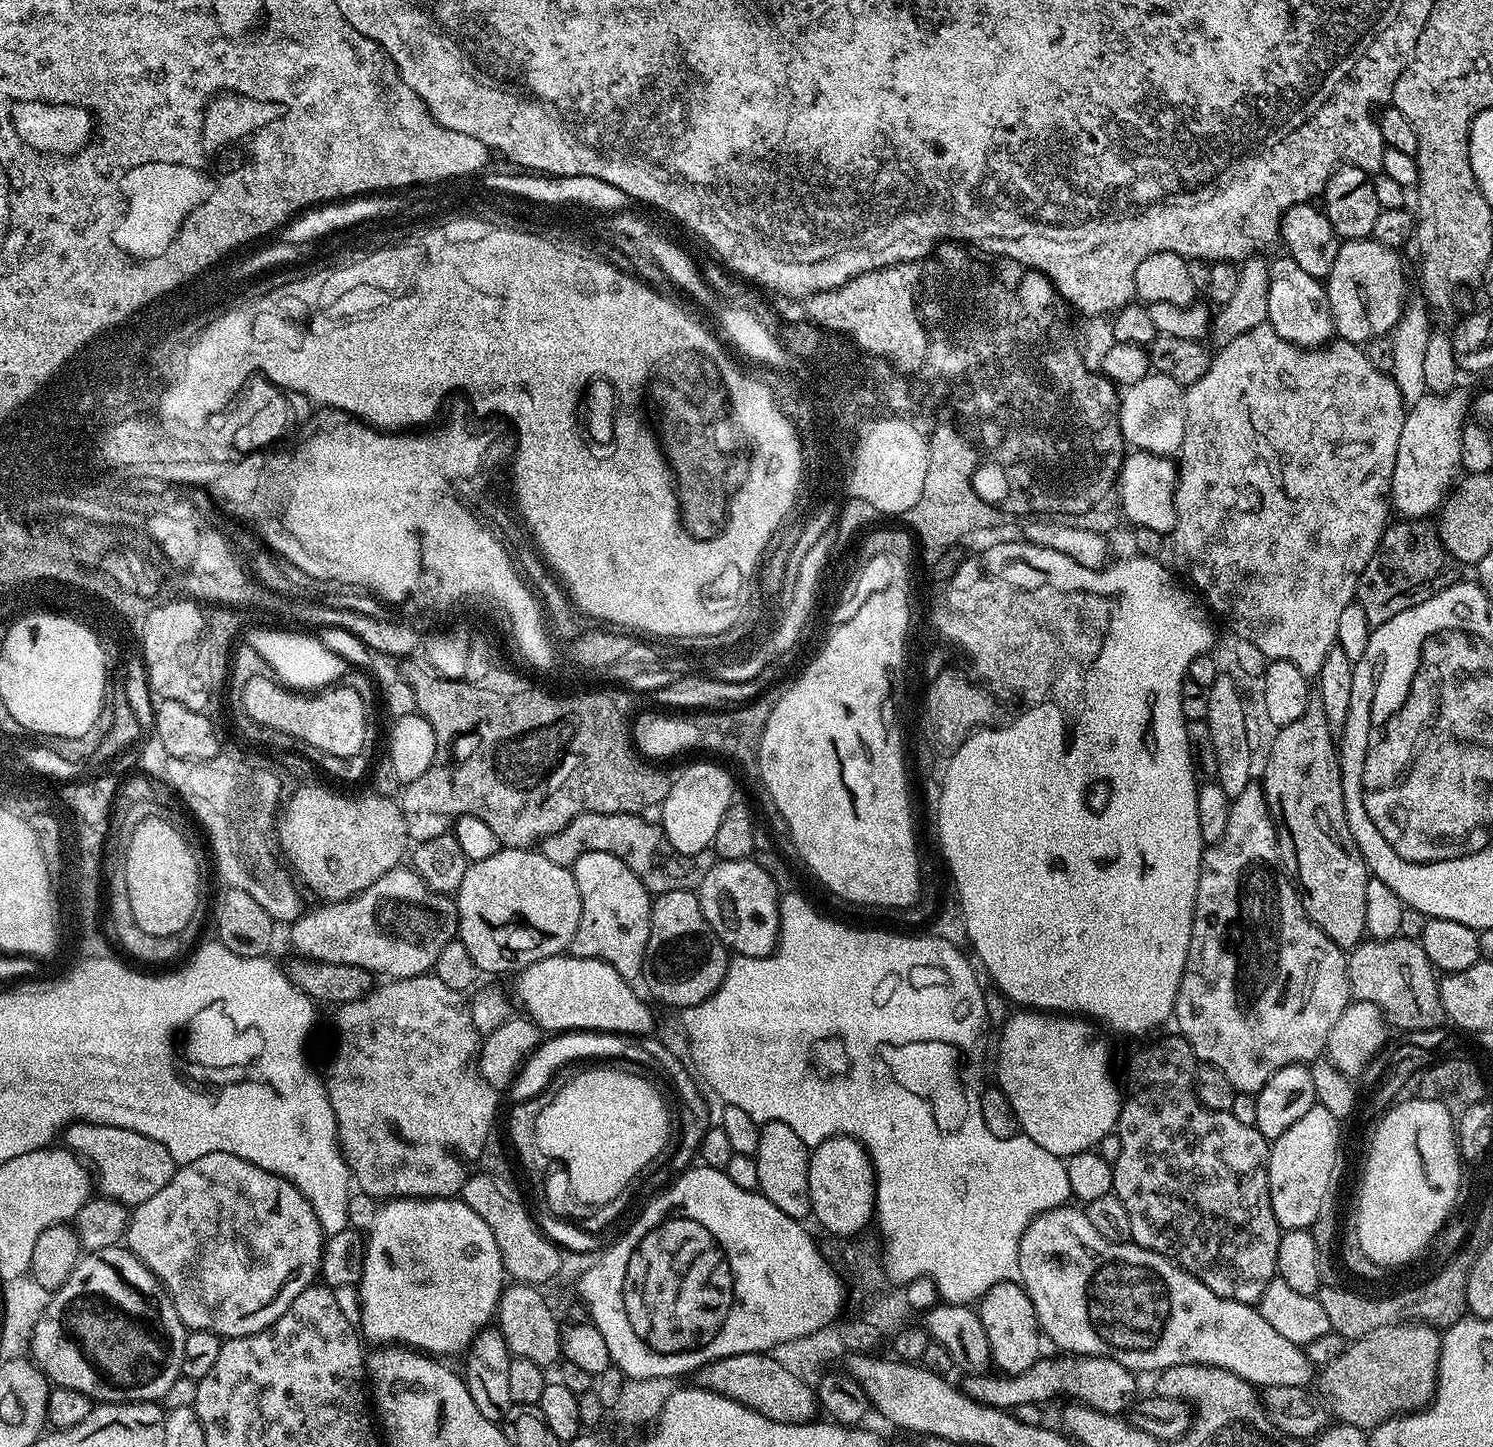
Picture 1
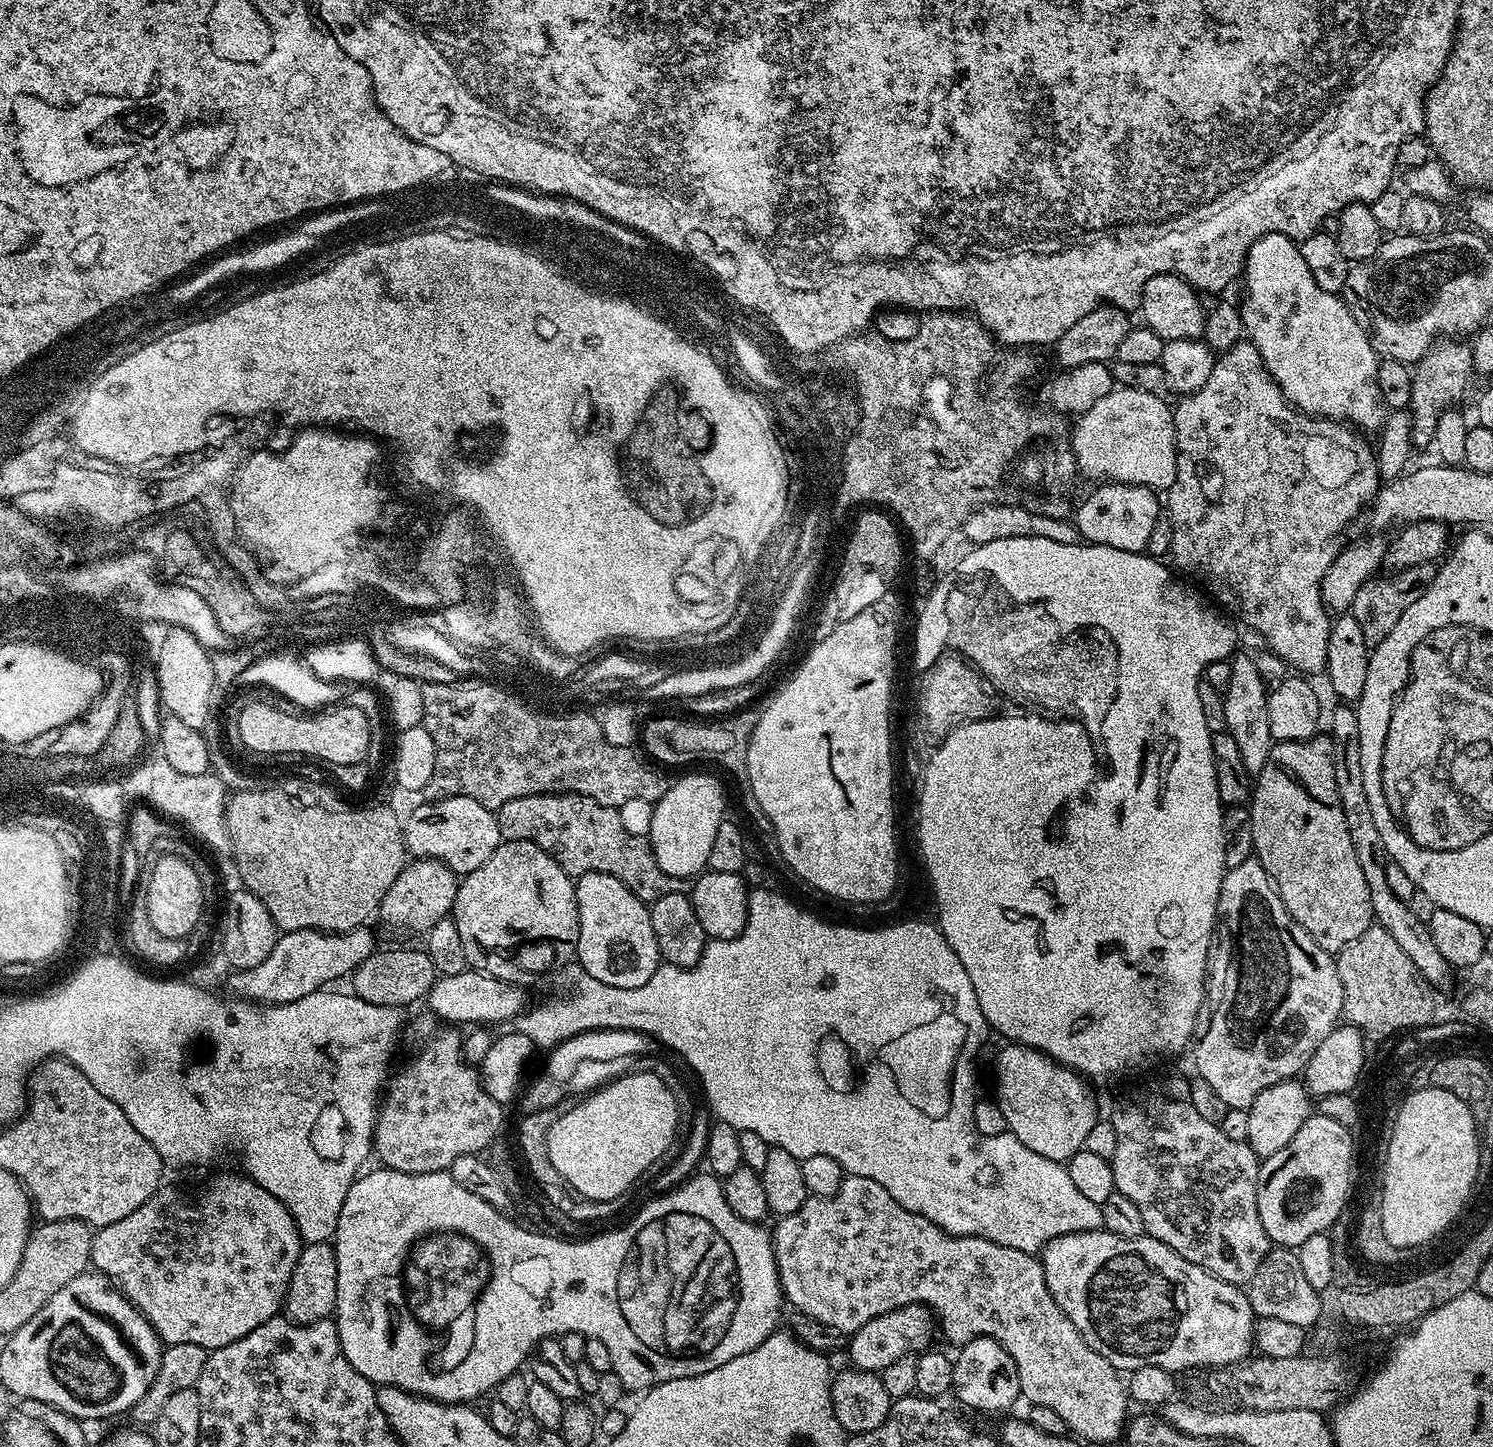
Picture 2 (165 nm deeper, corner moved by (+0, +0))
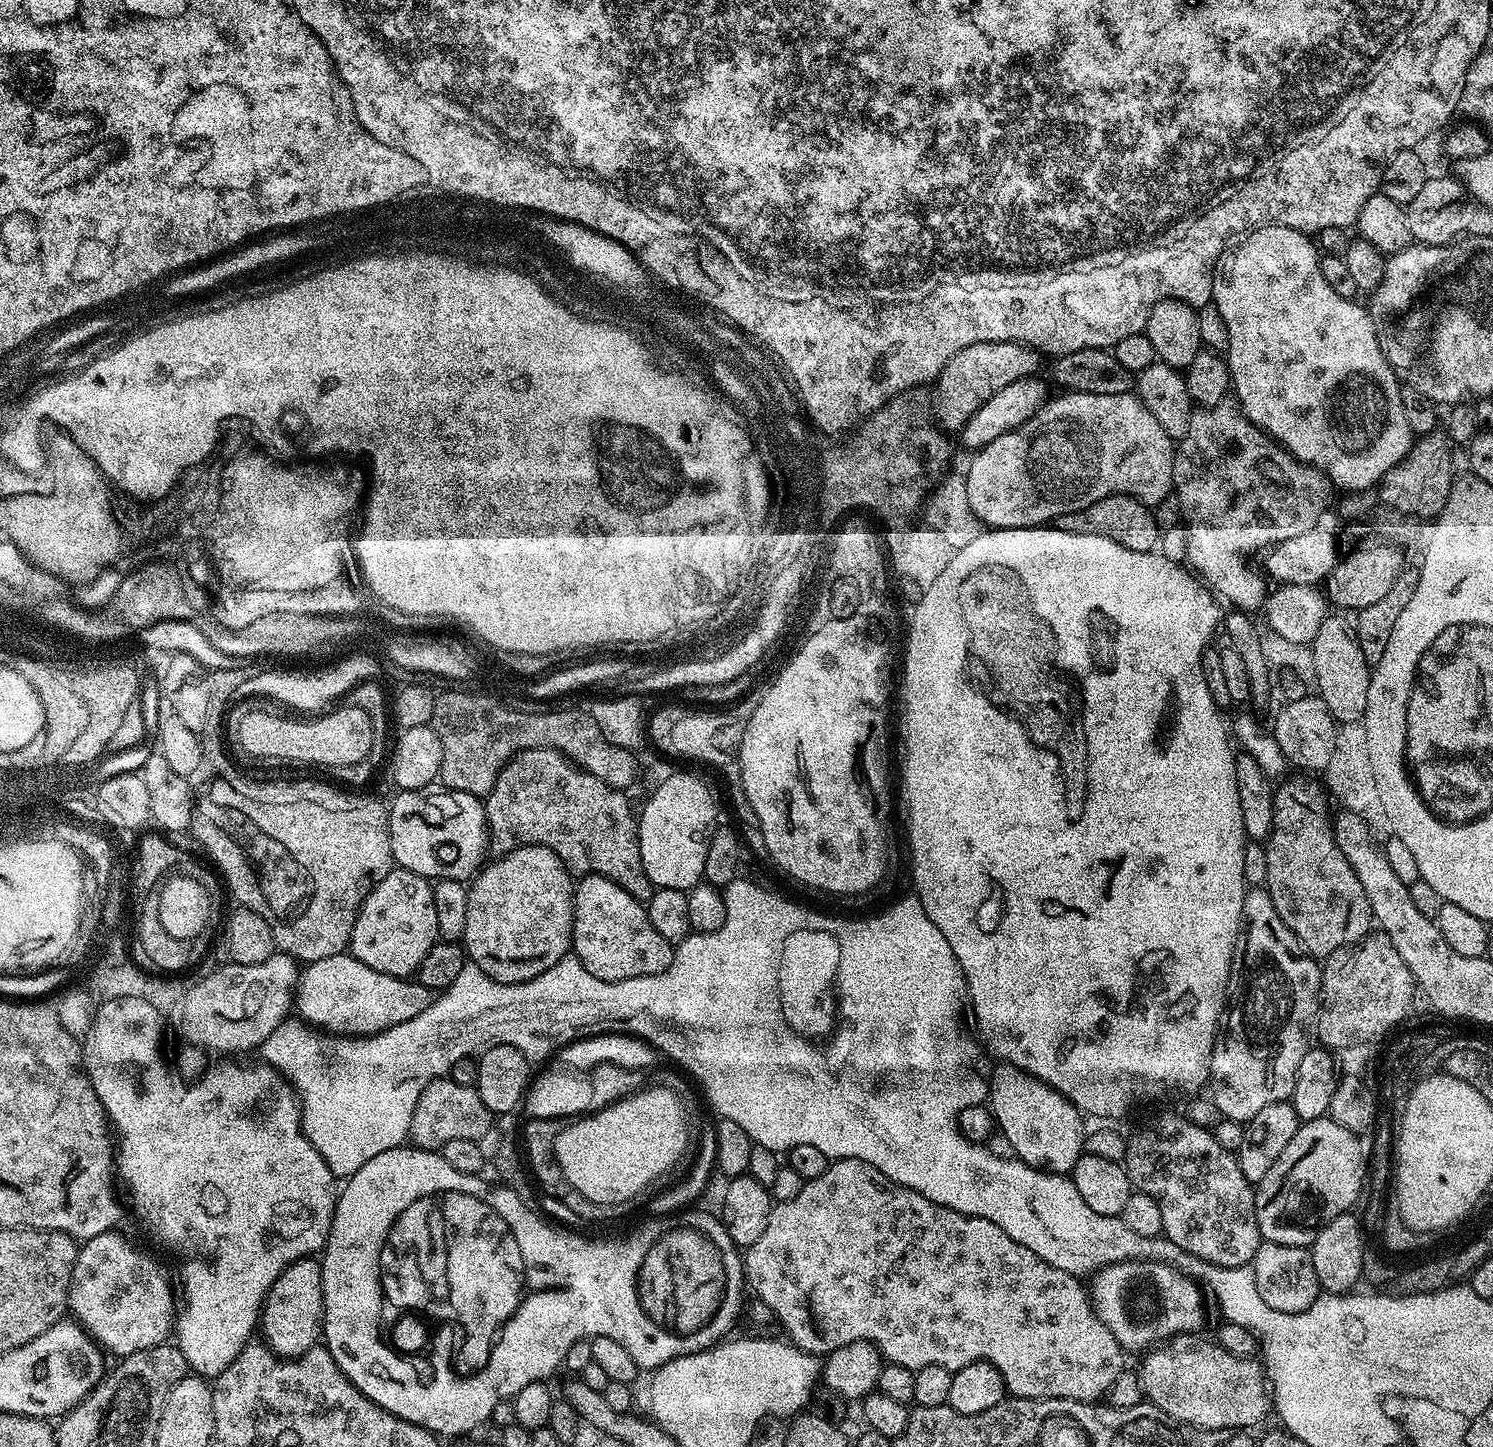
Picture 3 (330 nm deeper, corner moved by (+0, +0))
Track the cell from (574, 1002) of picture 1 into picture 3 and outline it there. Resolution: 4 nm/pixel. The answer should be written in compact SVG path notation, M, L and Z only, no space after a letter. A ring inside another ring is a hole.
M343 951L330 958L311 961L303 969L298 991L294 997L294 1008L305 1021L333 1034L375 1036L377 1032L390 1026L398 1026L398 1022L410 1022L410 1018L418 1018L418 1014L429 1008L437 997L433 989L422 986L415 979L370 970L366 962L358 962L356 956Z

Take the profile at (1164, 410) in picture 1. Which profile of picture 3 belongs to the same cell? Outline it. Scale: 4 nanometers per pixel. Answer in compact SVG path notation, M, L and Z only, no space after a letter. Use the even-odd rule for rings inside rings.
M1071 390L1063 394L1058 400L1045 403L1022 426L1002 434L1002 438L994 438L994 442L973 455L976 457L968 464L964 485L970 510L974 510L981 525L992 530L1027 530L1051 525L1062 514L1086 510L1086 506L1107 496L1133 496L1155 506L1173 491L1174 441L1158 426L1158 418L1150 414L1139 395L1086 394Z

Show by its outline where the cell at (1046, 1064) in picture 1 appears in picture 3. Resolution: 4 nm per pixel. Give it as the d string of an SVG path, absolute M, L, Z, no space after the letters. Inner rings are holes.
M1003 1062L995 1066L986 1100L992 1109L992 1117L996 1119L999 1135L1004 1135L1009 1146L1016 1151L1013 1152L1015 1159L1021 1164L1039 1168L1041 1172L1071 1173L1084 1152L1086 1120L1080 1109L1061 1092L1023 1072L1018 1066Z

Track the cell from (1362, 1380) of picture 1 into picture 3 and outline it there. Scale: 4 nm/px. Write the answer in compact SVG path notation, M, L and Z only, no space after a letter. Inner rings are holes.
M1185 1334L1177 1336L1165 1343L1163 1346L1157 1346L1143 1357L1140 1368L1138 1367L1138 1375L1140 1377L1140 1387L1143 1395L1146 1397L1147 1403L1153 1404L1158 1410L1162 1410L1167 1419L1182 1424L1191 1424L1194 1428L1235 1428L1237 1430L1252 1430L1255 1424L1260 1424L1264 1420L1264 1415L1270 1412L1270 1392L1266 1387L1266 1372L1259 1363L1255 1364L1255 1359L1246 1356L1235 1356L1221 1346L1220 1343L1211 1340L1199 1340L1201 1337L1196 1334Z

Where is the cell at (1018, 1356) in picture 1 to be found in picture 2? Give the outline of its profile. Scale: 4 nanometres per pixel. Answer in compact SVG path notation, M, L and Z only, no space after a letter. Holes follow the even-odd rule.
M975 1336L970 1342L959 1345L957 1352L960 1353L955 1353L952 1362L954 1382L951 1395L957 1396L966 1407L976 1412L1004 1412L1021 1399L1018 1366L1014 1366L1014 1358L1010 1358L997 1340L989 1336Z

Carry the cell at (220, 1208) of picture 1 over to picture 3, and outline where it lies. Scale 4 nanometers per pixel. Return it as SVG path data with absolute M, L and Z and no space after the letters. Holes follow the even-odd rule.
M120 1230L103 1232L79 1245L72 1284L68 1288L68 1308L92 1339L105 1349L110 1348L118 1358L165 1343L173 1335L174 1321L178 1316L176 1296L167 1274L156 1265L154 1257L135 1248Z

